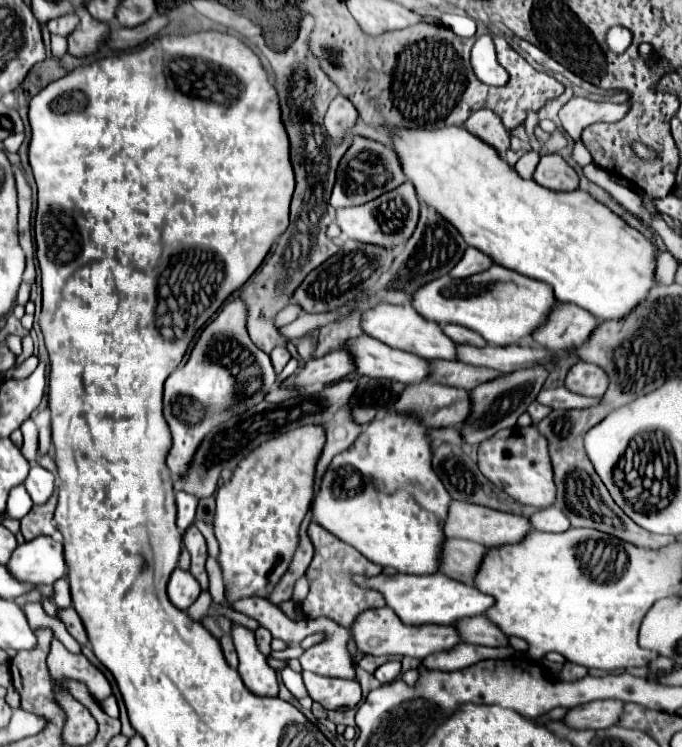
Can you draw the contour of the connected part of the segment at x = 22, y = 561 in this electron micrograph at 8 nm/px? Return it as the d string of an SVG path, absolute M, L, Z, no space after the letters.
M37 537L19 545L13 551L11 563L7 563L7 567L11 567L17 579L53 585L57 579L67 575L63 543L53 537Z

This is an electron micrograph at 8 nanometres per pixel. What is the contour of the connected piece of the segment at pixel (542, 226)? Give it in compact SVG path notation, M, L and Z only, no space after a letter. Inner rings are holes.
M463 127L399 131L399 135L393 135L393 147L399 151L399 159L403 157L403 171L407 179L413 181L421 201L431 203L439 215L451 219L463 239L471 247L489 255L493 263L549 283L559 303L573 303L589 311L599 321L613 321L625 319L645 301L649 289L655 287L657 243L627 225L619 215L609 211L609 207L599 203L587 191L575 189L559 193L545 189L535 181L521 179L515 169L497 155L497 151L491 151L491 147L479 143L479 139L463 131Z

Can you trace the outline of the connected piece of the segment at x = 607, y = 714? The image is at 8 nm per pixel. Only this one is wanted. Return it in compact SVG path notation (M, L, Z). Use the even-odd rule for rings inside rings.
M603 699L573 707L563 721L573 729L609 729L619 723L621 715L623 715L623 701Z

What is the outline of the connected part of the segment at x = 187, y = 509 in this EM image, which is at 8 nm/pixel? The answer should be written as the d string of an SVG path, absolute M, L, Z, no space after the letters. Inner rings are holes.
M177 493L177 529L185 533L185 529L195 521L195 509L197 509L197 499L193 495L183 495Z

